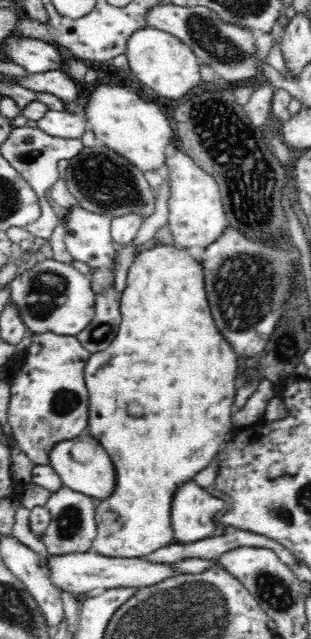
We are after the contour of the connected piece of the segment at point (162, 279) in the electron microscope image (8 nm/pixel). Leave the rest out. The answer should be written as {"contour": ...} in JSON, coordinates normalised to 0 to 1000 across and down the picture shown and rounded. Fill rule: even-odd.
{"contour":[[[508,377],[489,387],[463,385],[444,391],[431,408],[408,423],[402,449],[383,476],[389,504],[379,524],[341,546],[289,554],[273,571],[273,601],[289,621],[283,678],[341,703],[354,718],[367,723],[373,742],[379,742],[363,776],[322,782],[322,790],[305,793],[315,837],[302,844],[293,862],[309,862],[341,872],[434,873],[463,872],[463,869],[514,859],[514,856],[547,854],[553,844],[559,844],[559,831],[550,823],[550,790],[559,768],[566,768],[572,759],[624,748],[643,737],[662,734],[698,717],[704,706],[727,696],[749,676],[752,618],[762,617],[752,596],[759,596],[759,584],[765,584],[765,557],[759,557],[762,552],[752,552],[752,546],[740,543],[740,535],[727,534],[720,526],[707,524],[701,515],[695,515],[695,504],[666,466],[656,419],[646,416],[646,408],[624,404],[598,387]],[[418,631],[450,634],[450,640],[457,640],[450,653],[424,653],[412,646]]]}

